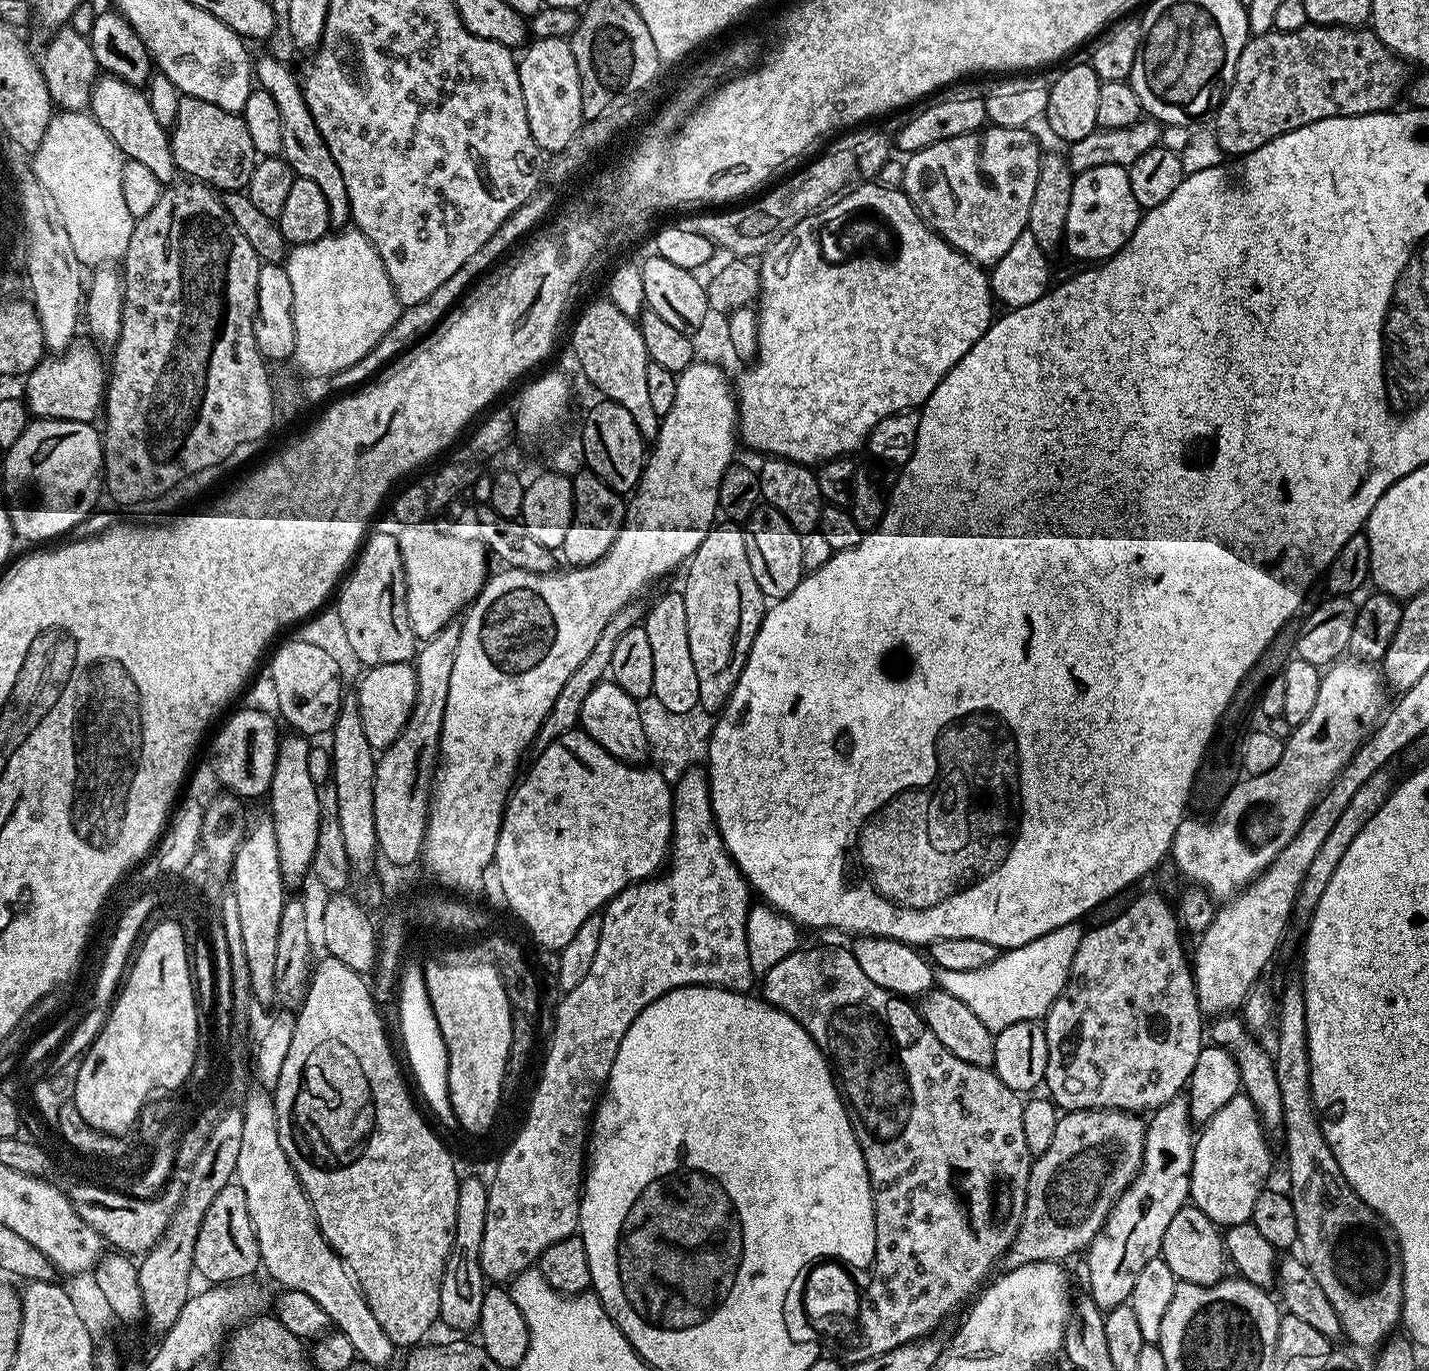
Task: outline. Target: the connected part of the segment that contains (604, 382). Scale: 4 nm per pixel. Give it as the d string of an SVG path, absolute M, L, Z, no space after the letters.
M601 298L577 318L572 328L572 348L576 351L576 360L585 378L601 392L599 395L630 410L645 441L655 441L662 418L650 403L646 387L646 370L650 361L639 323L633 317L622 314L622 310L618 310L618 306L607 298Z

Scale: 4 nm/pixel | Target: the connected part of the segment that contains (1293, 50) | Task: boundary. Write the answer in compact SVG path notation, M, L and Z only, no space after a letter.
M1313 24L1297 32L1271 31L1252 36L1238 54L1232 84L1220 107L1215 109L1214 133L1221 150L1229 157L1245 156L1278 138L1284 132L1298 130L1310 122L1331 116L1361 116L1386 112L1397 107L1396 99L1405 95L1410 83L1409 65L1391 52L1367 27L1343 28L1337 24Z

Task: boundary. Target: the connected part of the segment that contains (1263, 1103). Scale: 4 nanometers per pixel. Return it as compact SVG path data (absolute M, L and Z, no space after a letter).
M1236 1014L1215 1017L1206 1028L1207 1039L1213 1045L1226 1049L1235 1058L1240 1071L1240 1087L1243 1095L1254 1102L1261 1124L1268 1130L1272 1128L1280 1130L1284 1127L1284 1111L1282 1110L1282 1090L1278 1090L1276 1061L1273 1053L1269 1049L1267 1052L1251 1035L1255 1036L1243 1019Z

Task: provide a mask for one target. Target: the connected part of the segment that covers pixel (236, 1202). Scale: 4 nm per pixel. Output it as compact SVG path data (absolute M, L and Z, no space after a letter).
M239 1183L227 1184L210 1202L206 1218L202 1218L202 1230L198 1230L198 1242L194 1246L192 1262L197 1273L200 1272L212 1284L227 1284L230 1280L243 1280L251 1277L255 1268L261 1267L260 1247L250 1222L250 1210L246 1206L246 1194Z

